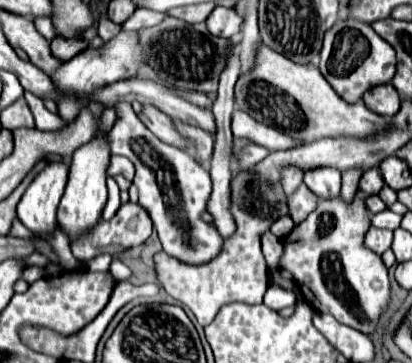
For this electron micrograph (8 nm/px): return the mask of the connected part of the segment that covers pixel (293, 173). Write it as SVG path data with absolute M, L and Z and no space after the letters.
M289 169L289 173L285 173L285 181L283 181L283 189L287 195L291 195L303 181L303 173L299 169Z

